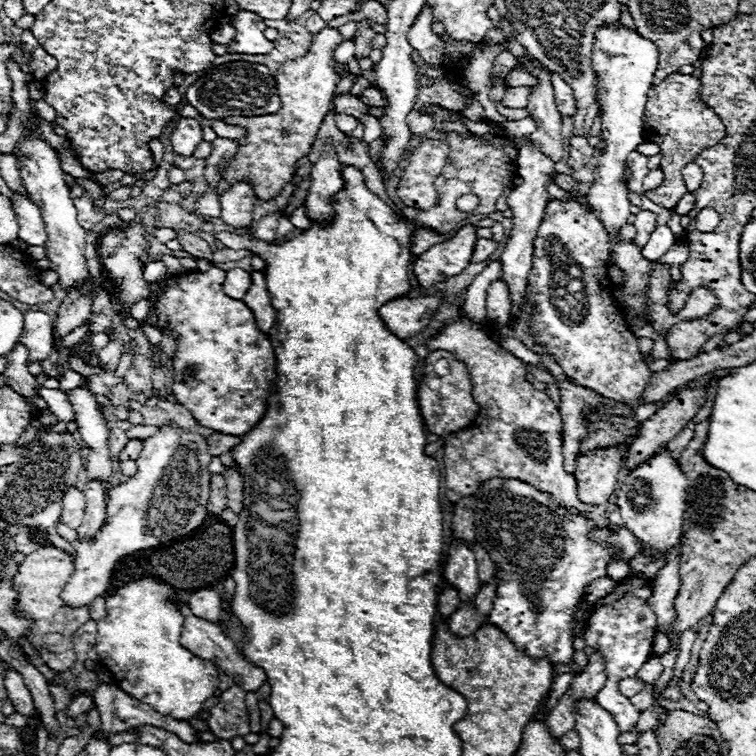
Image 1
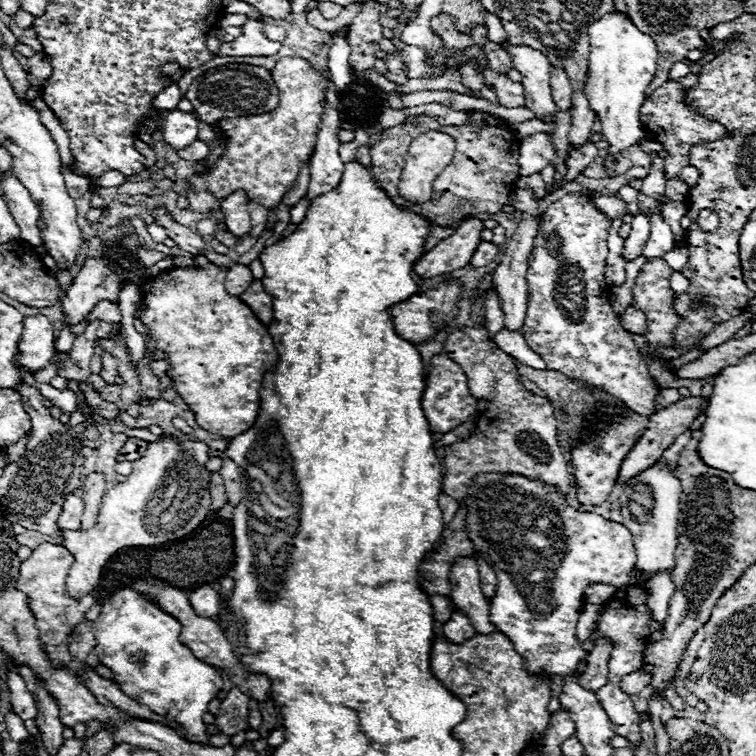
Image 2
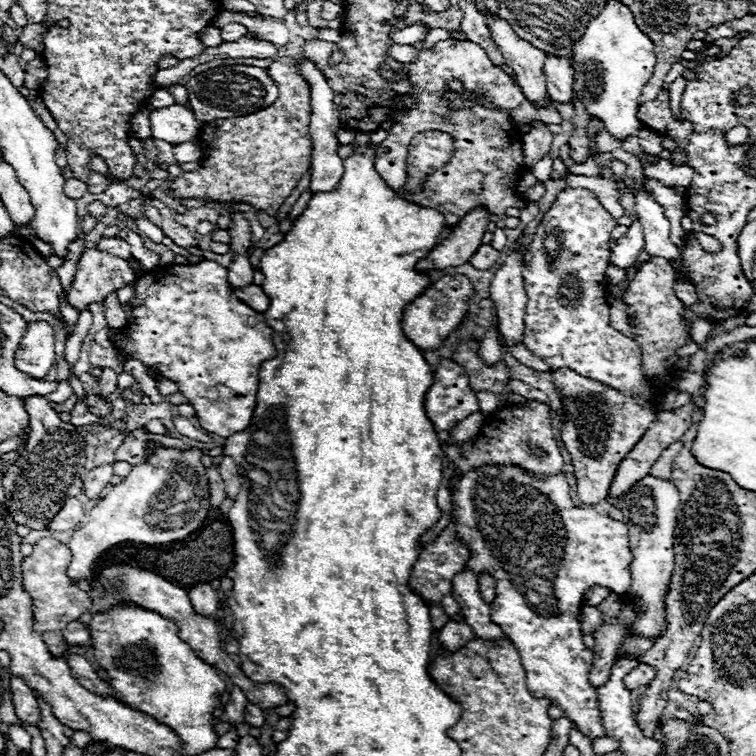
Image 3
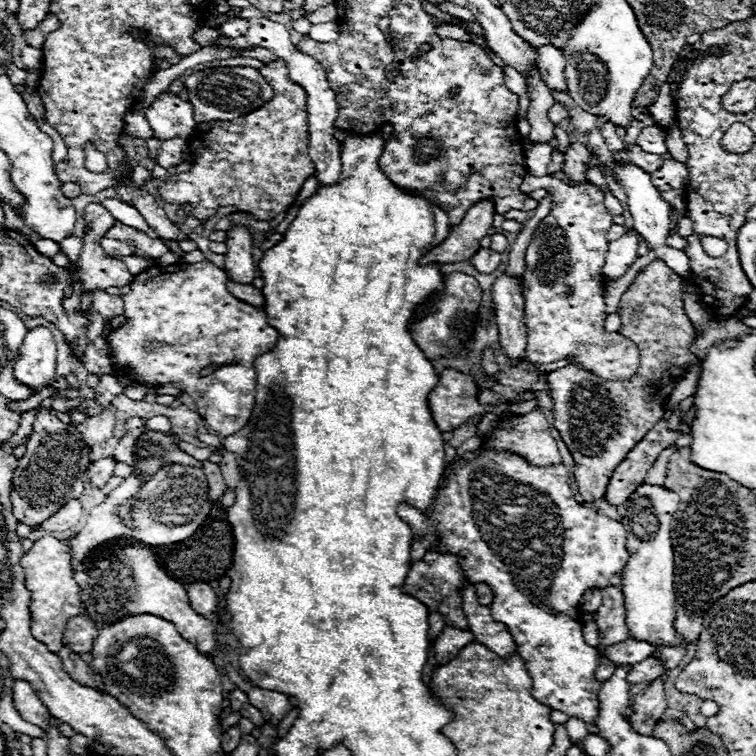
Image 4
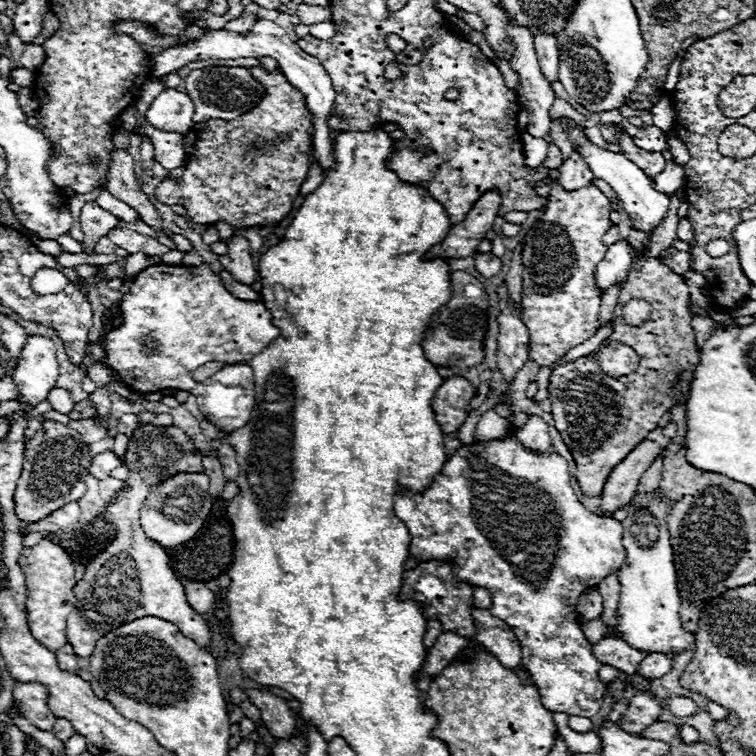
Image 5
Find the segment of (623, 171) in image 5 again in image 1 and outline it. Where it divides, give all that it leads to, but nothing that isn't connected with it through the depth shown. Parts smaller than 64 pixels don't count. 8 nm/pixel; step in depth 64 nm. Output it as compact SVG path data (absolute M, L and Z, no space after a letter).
M656 226L654 232L650 234L650 240L644 246L642 254L646 256L646 260L660 260L674 244L676 244L676 238L672 236L670 228L668 226Z

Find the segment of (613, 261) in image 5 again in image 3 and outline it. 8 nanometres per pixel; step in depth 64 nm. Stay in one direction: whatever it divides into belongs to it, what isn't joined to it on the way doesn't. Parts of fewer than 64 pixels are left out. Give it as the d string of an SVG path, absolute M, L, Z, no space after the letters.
M636 218L632 222L632 226L628 228L628 234L624 234L622 238L618 238L616 246L610 252L610 260L614 264L618 264L620 268L628 268L636 262L638 254L640 254L640 244L644 244L644 232L642 232L642 224Z

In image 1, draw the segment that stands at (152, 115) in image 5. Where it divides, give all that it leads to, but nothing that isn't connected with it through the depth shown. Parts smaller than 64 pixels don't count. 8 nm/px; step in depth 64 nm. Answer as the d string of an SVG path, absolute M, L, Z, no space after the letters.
M180 118L178 126L170 134L172 150L178 156L186 156L186 158L190 158L194 154L196 146L202 140L204 140L204 136L202 136L202 124L198 120L194 120L194 118Z

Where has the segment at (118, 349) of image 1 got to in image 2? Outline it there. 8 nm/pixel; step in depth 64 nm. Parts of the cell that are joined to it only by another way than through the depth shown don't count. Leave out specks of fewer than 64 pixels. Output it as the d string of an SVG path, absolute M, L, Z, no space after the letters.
M104 354L102 356L102 364L104 364L104 368L102 368L102 378L108 382L108 384L114 384L114 378L118 376L118 360L112 356L112 354Z

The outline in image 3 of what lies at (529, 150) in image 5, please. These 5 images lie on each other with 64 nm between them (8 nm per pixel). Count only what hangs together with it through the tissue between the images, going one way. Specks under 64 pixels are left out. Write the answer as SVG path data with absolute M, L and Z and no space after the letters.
M544 158L540 160L534 168L532 168L532 174L538 178L538 180L550 180L550 174L552 174L552 158Z

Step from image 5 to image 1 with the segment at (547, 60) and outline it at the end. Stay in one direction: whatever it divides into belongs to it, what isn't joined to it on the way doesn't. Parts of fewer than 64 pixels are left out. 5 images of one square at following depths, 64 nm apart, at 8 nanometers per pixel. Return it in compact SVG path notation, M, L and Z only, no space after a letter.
M552 76L552 86L554 86L554 98L558 104L558 112L564 118L572 118L576 114L576 100L574 100L572 88L566 82L562 82L560 76Z

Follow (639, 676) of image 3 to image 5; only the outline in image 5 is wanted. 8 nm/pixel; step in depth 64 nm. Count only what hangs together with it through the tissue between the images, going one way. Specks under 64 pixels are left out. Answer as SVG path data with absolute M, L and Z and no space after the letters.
M648 654L640 664L638 664L638 676L646 680L656 680L664 674L668 674L672 668L672 658L662 656L662 654Z

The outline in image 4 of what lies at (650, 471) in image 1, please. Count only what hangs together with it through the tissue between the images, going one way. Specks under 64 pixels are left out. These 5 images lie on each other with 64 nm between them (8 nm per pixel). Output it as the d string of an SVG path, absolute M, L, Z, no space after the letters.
M640 484L630 498L626 500L626 516L622 524L628 530L626 548L630 552L630 560L624 572L624 604L626 604L626 624L630 628L630 636L638 640L646 640L654 646L658 644L676 644L680 636L676 634L674 622L674 550L672 550L672 518L678 510L680 498L676 492L654 486Z

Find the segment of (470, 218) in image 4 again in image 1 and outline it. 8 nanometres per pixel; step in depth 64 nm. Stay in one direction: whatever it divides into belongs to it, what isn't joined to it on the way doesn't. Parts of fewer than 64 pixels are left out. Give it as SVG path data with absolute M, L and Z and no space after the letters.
M472 224L460 228L450 240L432 246L424 254L416 256L412 272L422 288L432 288L442 278L458 276L472 258L476 240L476 228Z

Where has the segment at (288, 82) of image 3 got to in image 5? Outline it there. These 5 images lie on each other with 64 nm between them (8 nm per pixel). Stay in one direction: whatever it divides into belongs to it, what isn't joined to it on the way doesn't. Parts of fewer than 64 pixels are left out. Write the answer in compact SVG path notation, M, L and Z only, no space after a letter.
M256 66L256 68L250 68L250 72L252 72L258 80L262 80L262 84L264 84L264 88L266 88L266 96L260 100L260 104L258 104L256 108L252 108L250 112L234 118L234 120L208 120L208 122L196 124L196 126L192 128L192 132L188 132L188 134L184 136L184 148L186 148L186 164L184 164L184 166L186 166L186 170L184 170L182 178L178 178L178 180L166 178L166 180L162 180L162 182L158 184L158 188L156 188L156 200L164 202L164 204L170 204L170 206L172 206L172 204L184 206L186 212L188 212L188 218L190 218L192 222L196 222L196 224L214 224L214 222L218 222L218 220L226 220L226 222L230 222L234 228L240 228L240 226L268 226L268 224L276 224L276 222L280 222L282 218L286 218L286 214L292 210L292 204L294 204L294 200L296 200L296 196L298 196L298 192L300 192L300 186L302 186L302 182L304 182L306 176L308 176L308 168L310 168L308 152L310 152L310 128L312 128L312 122L310 122L310 112L306 110L304 94L286 80L286 76L282 74L282 68L278 68L276 72L266 72L264 68Z

